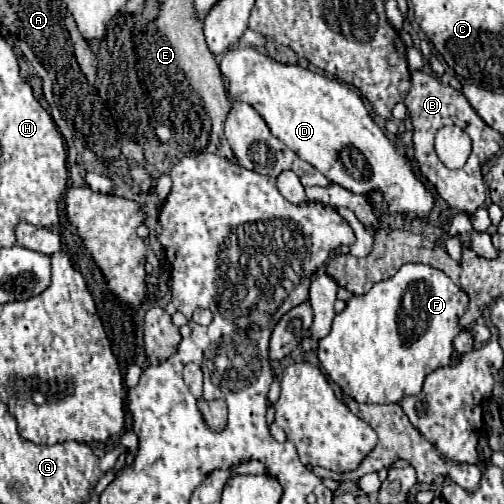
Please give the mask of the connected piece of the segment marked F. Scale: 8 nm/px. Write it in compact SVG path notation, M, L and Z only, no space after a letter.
M410 262L410 264L404 264L392 278L374 284L374 286L370 288L370 292L366 292L364 296L352 296L352 298L348 300L346 308L344 308L340 314L336 314L330 334L320 340L320 346L318 346L318 360L320 360L322 368L324 368L324 372L326 372L348 396L352 396L356 402L368 402L368 404L396 404L396 402L400 402L400 400L406 398L406 396L420 394L420 388L422 388L424 378L426 378L432 370L436 370L436 368L440 368L440 366L448 366L448 364L452 362L452 352L454 352L454 346L452 346L452 344L454 344L454 338L456 338L458 332L460 332L460 324L458 324L458 322L460 322L460 318L464 316L466 308L468 308L468 296L466 296L466 292L460 290L442 270L436 270L436 268L428 266L428 264L412 264L412 262Z

